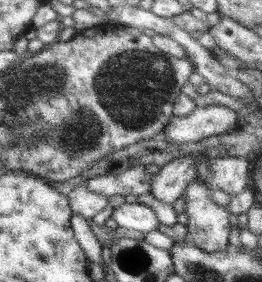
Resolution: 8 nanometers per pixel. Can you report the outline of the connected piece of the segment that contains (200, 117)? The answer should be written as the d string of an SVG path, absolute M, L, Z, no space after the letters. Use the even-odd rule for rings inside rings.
M207 105L197 108L190 115L170 119L164 132L169 143L199 142L212 135L227 133L239 122L240 115L228 106Z

